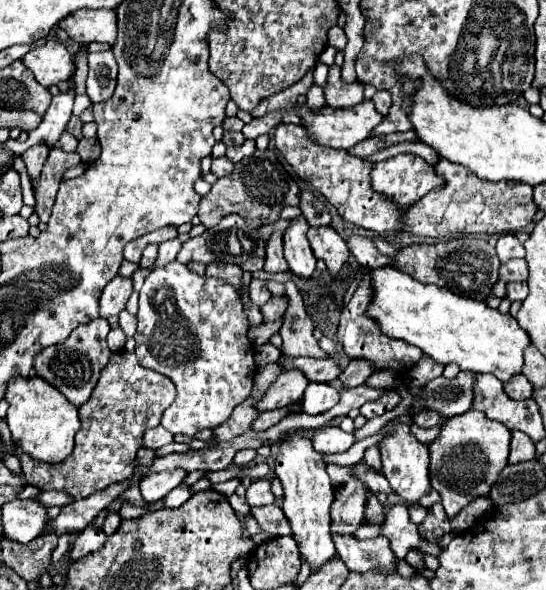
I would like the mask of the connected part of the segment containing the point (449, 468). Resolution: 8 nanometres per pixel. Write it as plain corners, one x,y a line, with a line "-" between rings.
466,411
444,423
438,439
430,443
430,475
432,487
442,495
442,505
448,517
454,517
470,501
490,491
500,471
508,465
508,453
508,427
488,419
480,411

